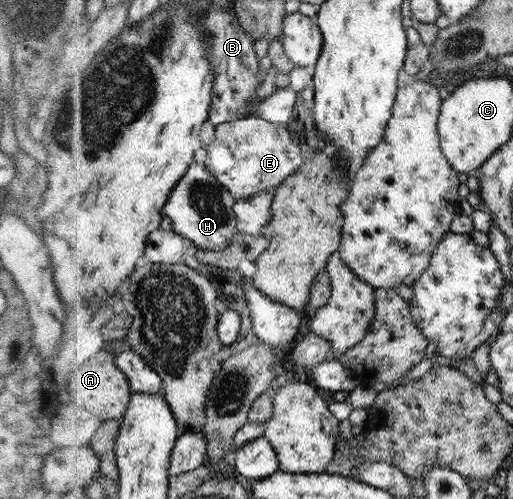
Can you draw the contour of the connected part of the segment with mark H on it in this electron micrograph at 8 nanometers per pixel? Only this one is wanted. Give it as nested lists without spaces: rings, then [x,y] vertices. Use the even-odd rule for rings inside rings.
[[[193,164],[183,181],[172,192],[165,207],[166,215],[173,222],[177,233],[186,237],[201,250],[222,251],[230,247],[239,232],[239,214],[236,213],[235,194],[207,169],[205,164]]]

